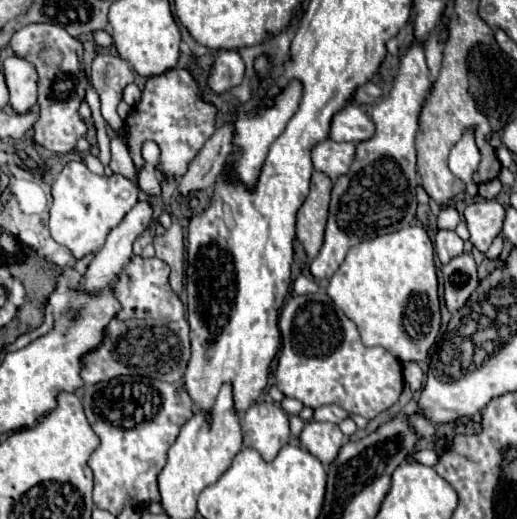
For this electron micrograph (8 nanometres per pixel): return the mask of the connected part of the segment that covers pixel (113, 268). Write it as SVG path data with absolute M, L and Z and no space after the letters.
M144 201L136 203L130 209L130 213L124 217L124 221L116 229L112 229L112 233L106 237L106 243L96 251L94 259L90 261L90 265L88 265L86 273L84 273L84 281L82 281L82 285L78 289L92 295L92 293L100 293L104 287L108 287L114 281L114 277L120 273L120 269L124 269L124 265L130 261L132 243L150 225L150 219L152 219L152 207L148 203L144 203Z

